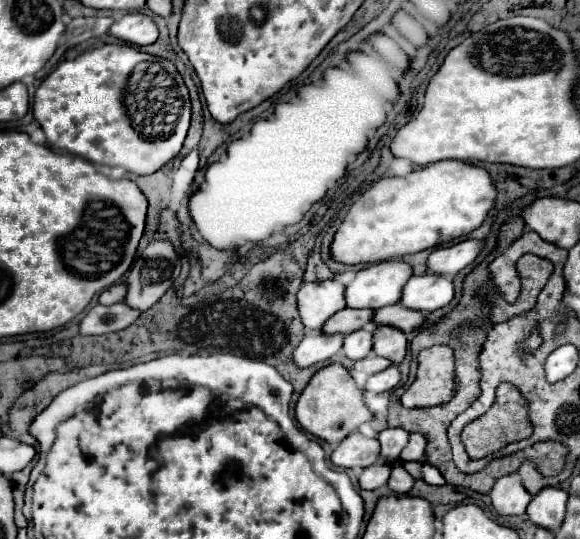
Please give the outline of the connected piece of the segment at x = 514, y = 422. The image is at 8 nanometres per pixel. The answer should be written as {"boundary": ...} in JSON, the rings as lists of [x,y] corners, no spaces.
{"boundary":[[[502,383],[497,388],[497,398],[493,402],[493,406],[479,418],[475,418],[471,424],[467,424],[461,432],[461,440],[467,448],[467,454],[471,458],[485,458],[495,454],[499,448],[503,448],[509,442],[517,442],[523,438],[529,438],[533,432],[533,424],[529,420],[529,408],[527,408],[527,400],[524,399],[519,388],[515,388],[515,394],[509,394],[510,383]]]}

